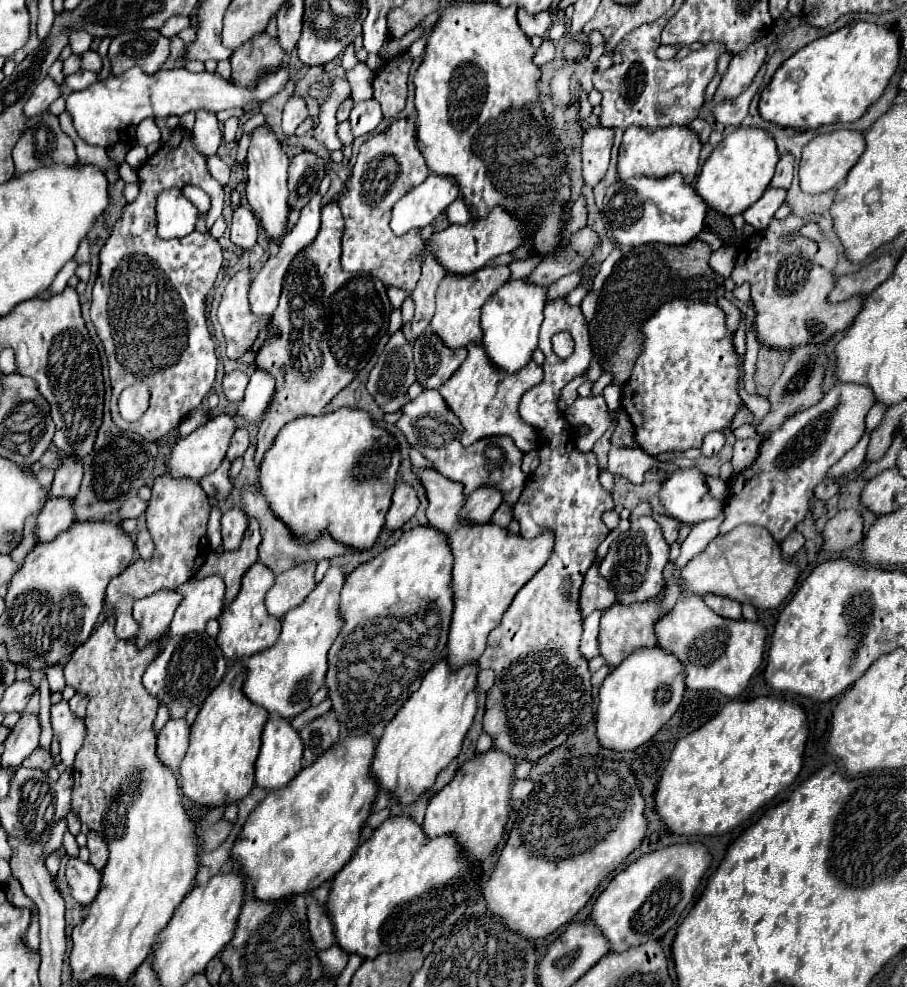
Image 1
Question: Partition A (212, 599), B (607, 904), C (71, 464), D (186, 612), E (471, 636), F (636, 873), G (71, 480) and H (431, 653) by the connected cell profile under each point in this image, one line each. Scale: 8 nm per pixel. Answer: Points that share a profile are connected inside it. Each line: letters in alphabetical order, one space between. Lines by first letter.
A D
B F
C G
E
H

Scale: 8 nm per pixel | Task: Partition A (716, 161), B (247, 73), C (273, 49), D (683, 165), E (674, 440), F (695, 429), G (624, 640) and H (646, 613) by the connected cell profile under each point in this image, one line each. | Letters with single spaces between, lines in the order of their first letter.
A
B C
D
E F
G H

